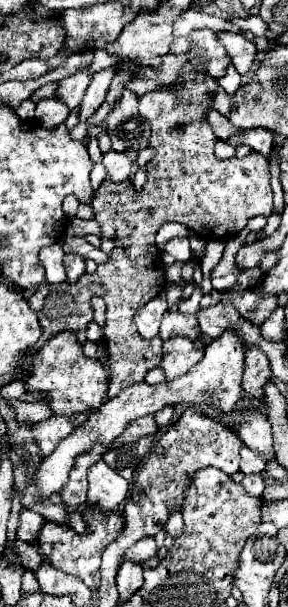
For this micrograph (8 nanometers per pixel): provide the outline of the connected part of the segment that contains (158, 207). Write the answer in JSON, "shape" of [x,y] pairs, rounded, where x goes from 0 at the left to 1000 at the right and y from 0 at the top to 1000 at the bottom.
{"shape":[[[646,107],[632,127],[590,143],[521,150],[486,166],[486,189],[521,203],[521,242],[535,242],[528,262],[507,269],[514,295],[493,318],[465,315],[458,298],[396,301],[368,295],[319,325],[333,364],[354,371],[354,390],[403,390],[403,410],[382,417],[382,430],[340,437],[333,450],[292,450],[264,466],[208,466],[201,476],[132,473],[104,489],[111,512],[132,516],[146,535],[146,555],[118,568],[132,578],[153,562],[208,545],[250,545],[278,565],[299,562],[299,539],[319,529],[319,486],[347,486],[368,496],[368,545],[361,565],[375,598],[396,621],[375,641],[375,654],[410,651],[424,641],[500,628],[521,608],[542,608],[563,595],[563,562],[542,555],[500,562],[465,535],[465,516],[507,502],[507,496],[549,489],[576,473],[576,440],[542,407],[542,384],[569,367],[625,367],[694,387],[708,397],[792,397],[819,390],[875,357],[944,354],[944,311],[938,311],[938,265],[903,252],[868,252],[840,262],[750,262],[750,226],[708,196],[729,163],[743,160],[757,137],[708,120],[681,120]]]}

